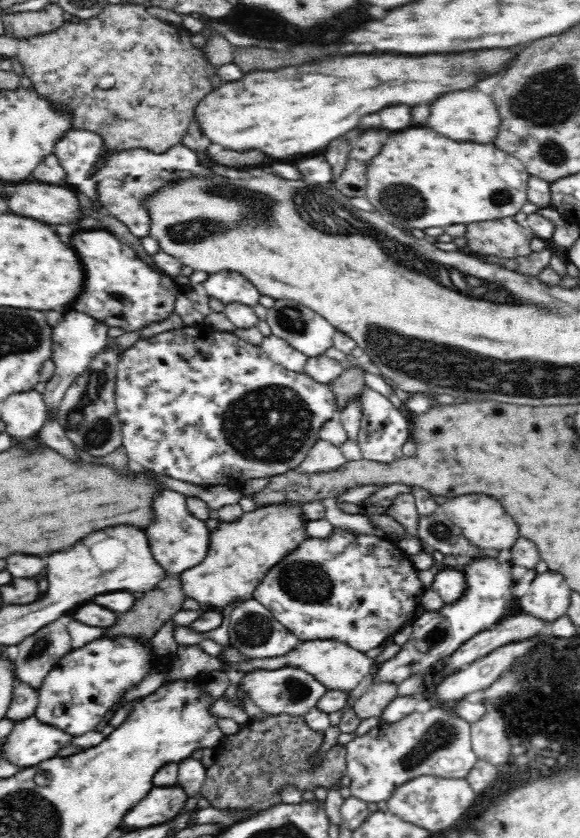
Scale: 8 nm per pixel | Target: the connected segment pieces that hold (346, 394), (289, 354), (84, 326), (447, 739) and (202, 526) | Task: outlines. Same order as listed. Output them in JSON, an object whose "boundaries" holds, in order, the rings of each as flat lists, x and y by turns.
{"boundaries":[[[364,363,359,366,344,368,338,378,335,378,330,386,332,393,336,394,336,401,340,410,344,409,351,397,358,397,366,390,364,375,368,372]],[[274,335,265,336,261,347,270,357,270,360,282,365,286,370,301,373,305,372,307,359,310,357,292,348,292,345,287,340]],[[70,312,64,316,64,320,52,330,52,340,56,340,53,344,53,353,51,360,55,364,53,374,46,382,46,389,42,393,45,406,47,407,47,420,51,416,55,416,58,420,60,412,60,404,64,400,64,395,68,392,68,388,89,366,91,360,104,348,109,342,108,326,100,321,80,314,80,312]],[[438,705,424,713,414,711,395,723,379,723,345,747,350,792,366,803,387,802,395,788,417,776,465,778,478,761,470,744,470,722]],[[172,490,158,500,158,524,150,524,142,530,147,534,150,552,169,576,180,575,187,568,200,564,207,554,210,530,204,521,190,516,186,508,186,496]]]}

